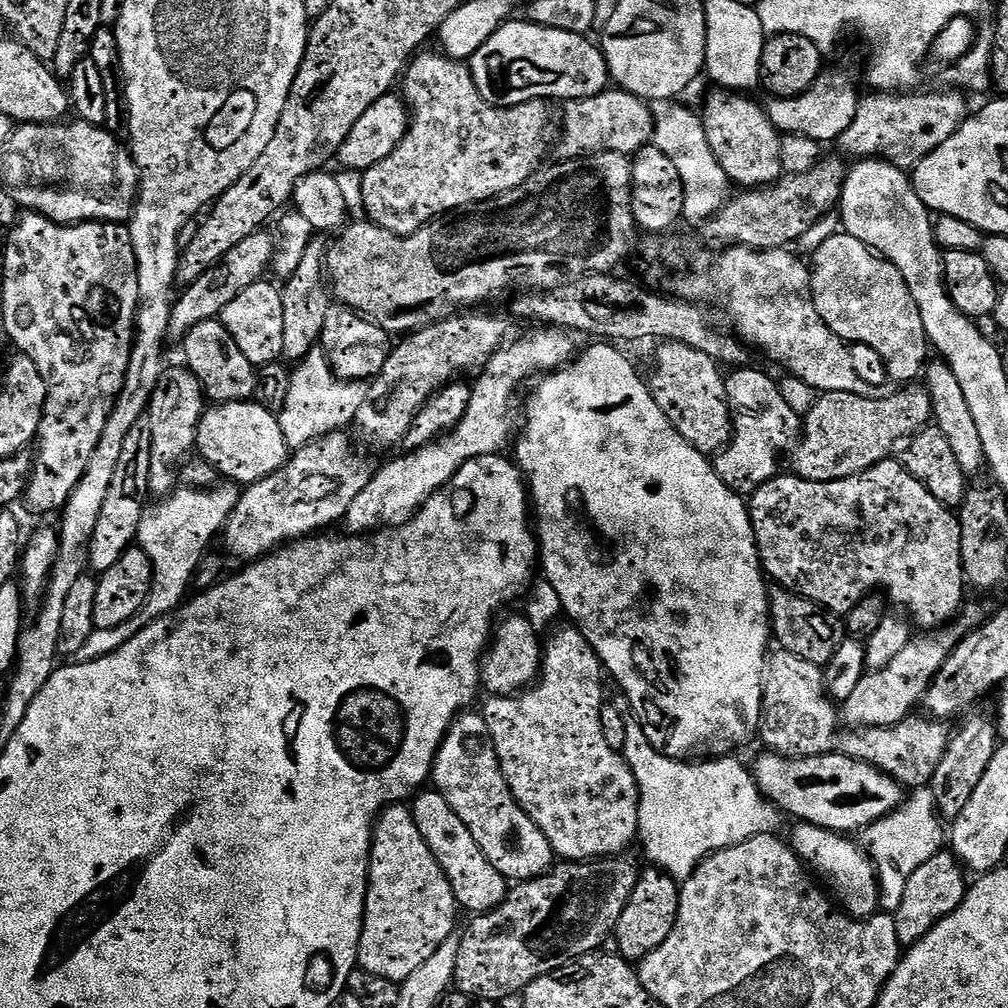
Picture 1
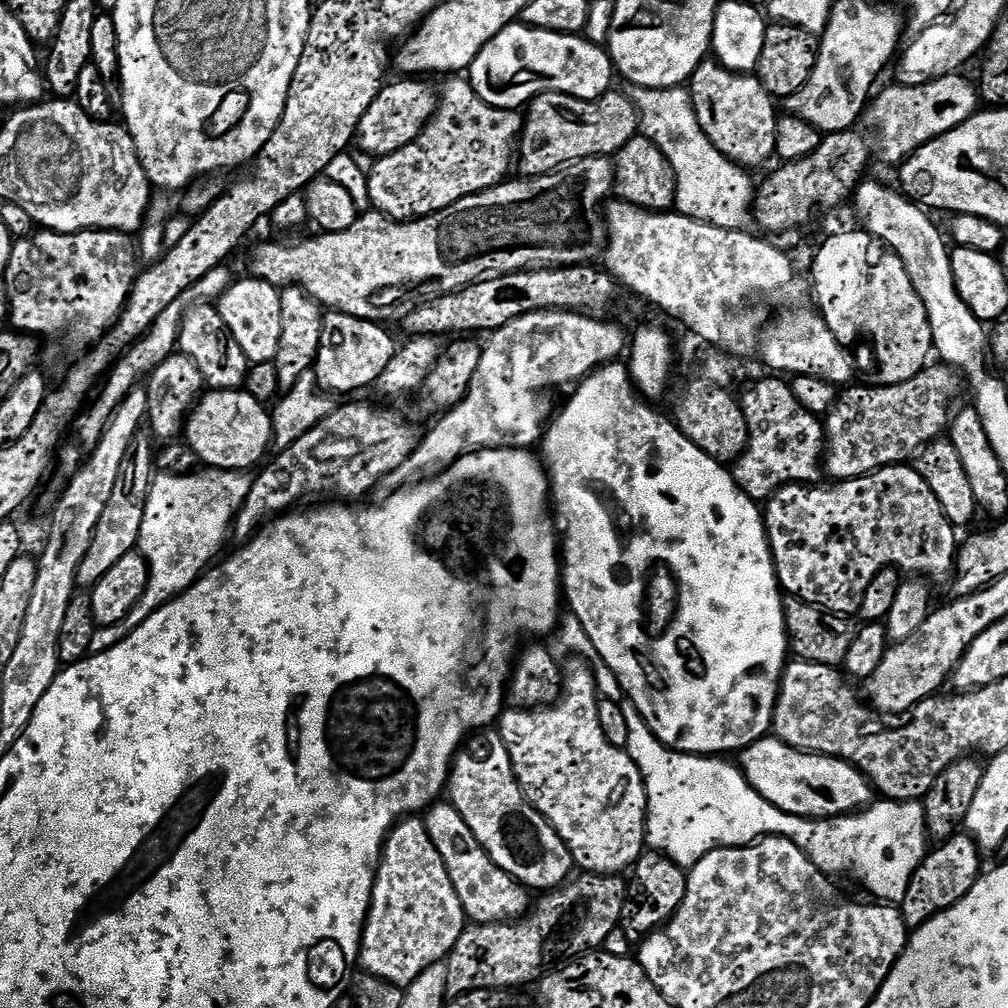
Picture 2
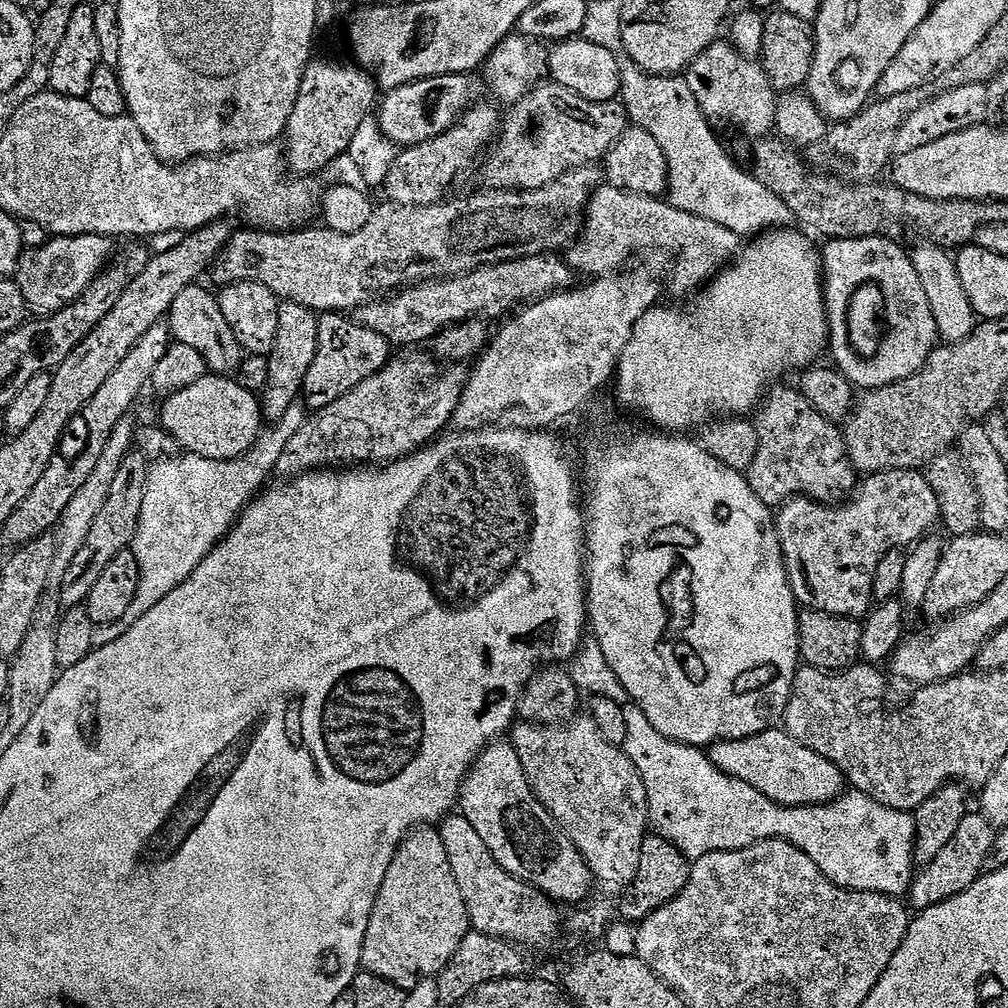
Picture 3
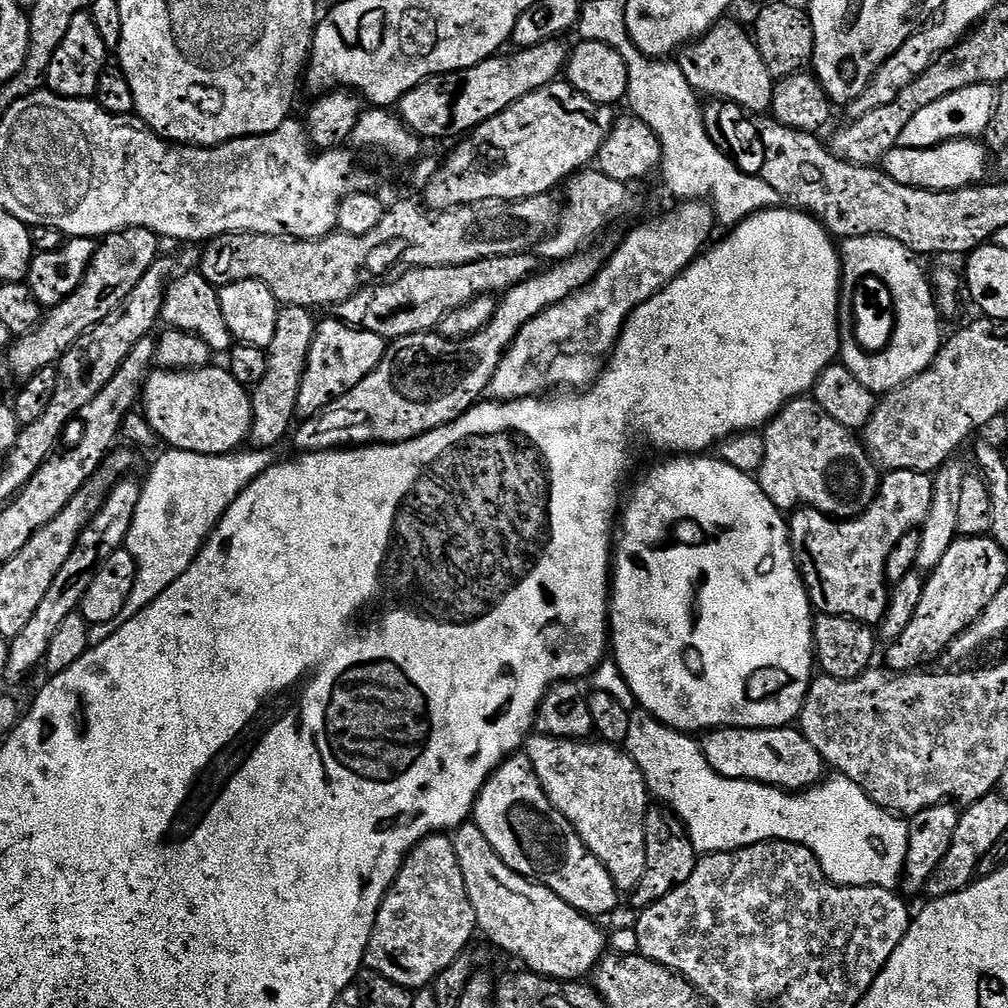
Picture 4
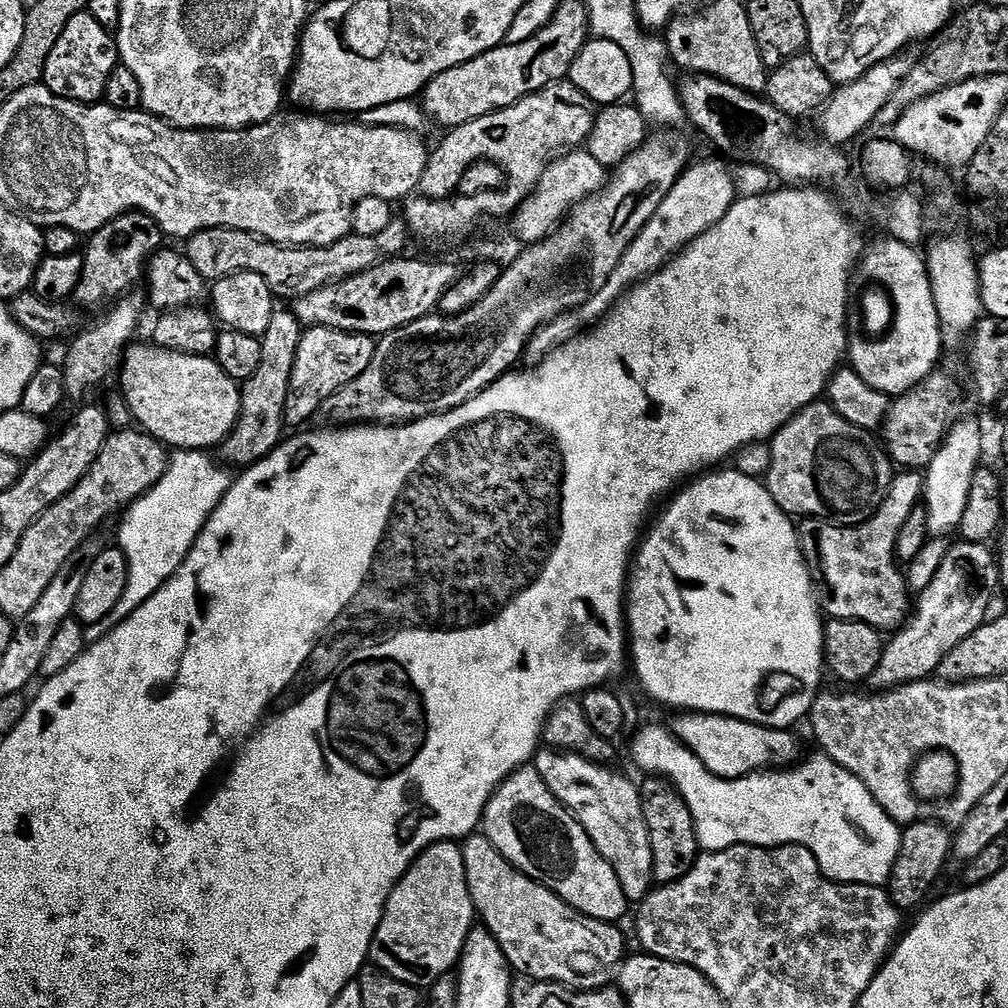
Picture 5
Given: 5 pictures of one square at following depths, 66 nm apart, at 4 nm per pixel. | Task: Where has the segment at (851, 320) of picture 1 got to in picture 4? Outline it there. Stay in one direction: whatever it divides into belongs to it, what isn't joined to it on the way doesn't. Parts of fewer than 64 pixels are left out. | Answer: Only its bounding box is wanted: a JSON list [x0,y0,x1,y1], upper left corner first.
[842,236,942,394]

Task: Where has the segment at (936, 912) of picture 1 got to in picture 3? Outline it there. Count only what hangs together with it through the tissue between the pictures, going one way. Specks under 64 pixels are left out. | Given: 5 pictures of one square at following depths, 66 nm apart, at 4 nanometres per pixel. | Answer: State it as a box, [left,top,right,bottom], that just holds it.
[910,810,997,910]

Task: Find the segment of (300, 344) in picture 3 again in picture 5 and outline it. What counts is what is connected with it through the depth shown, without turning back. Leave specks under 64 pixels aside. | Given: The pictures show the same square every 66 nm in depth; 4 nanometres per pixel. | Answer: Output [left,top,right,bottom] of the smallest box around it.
[218,311,305,470]

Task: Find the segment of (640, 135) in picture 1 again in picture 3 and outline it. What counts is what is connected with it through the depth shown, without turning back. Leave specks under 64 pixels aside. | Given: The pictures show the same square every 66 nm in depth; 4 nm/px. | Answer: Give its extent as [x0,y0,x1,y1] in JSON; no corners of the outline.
[484,82,630,192]

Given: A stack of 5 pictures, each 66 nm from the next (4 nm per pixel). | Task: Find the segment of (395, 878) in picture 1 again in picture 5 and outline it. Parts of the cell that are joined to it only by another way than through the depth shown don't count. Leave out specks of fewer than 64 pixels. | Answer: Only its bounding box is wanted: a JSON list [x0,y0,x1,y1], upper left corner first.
[371,844,476,986]

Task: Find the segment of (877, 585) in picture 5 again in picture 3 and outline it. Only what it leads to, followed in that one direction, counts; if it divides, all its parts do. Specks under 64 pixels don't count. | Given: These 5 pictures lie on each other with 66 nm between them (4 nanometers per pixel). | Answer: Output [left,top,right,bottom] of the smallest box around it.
[774,468,940,617]

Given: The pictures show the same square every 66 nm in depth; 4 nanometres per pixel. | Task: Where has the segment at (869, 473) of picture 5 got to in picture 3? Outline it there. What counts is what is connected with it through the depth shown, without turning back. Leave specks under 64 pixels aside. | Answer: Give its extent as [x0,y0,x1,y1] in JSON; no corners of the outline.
[746,387,858,506]

